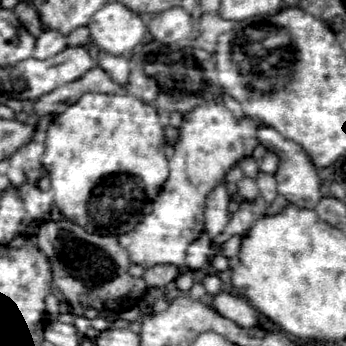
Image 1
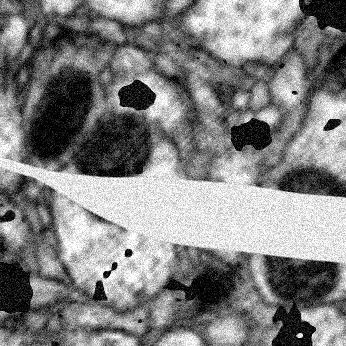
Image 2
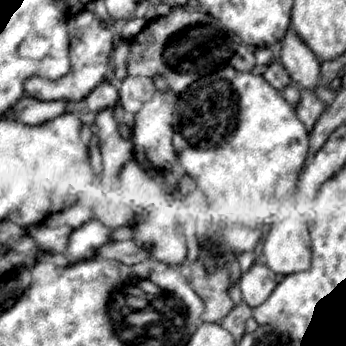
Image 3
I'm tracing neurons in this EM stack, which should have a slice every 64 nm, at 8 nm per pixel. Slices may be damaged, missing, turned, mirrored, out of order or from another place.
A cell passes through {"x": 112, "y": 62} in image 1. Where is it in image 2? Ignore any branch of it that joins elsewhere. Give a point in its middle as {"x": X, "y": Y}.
{"x": 162, "y": 314}

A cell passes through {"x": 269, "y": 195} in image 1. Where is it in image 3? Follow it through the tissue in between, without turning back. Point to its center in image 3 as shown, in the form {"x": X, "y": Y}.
{"x": 76, "y": 217}

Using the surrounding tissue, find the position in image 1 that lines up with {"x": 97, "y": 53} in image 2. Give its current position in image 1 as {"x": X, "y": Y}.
{"x": 136, "y": 289}

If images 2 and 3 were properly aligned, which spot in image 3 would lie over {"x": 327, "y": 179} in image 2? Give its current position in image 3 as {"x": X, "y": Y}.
{"x": 115, "y": 317}

